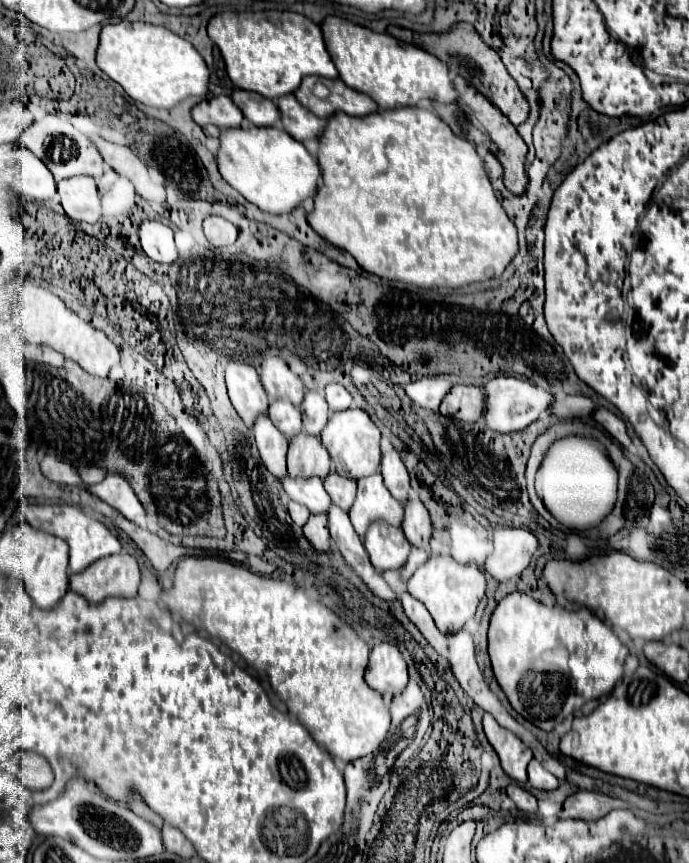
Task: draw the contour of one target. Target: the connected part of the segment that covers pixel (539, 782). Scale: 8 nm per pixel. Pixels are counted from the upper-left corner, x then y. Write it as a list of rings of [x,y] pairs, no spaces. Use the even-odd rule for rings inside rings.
[[[531,760],[529,762],[529,784],[539,790],[555,790],[559,786],[559,780],[551,772],[543,770],[543,766],[537,760]]]

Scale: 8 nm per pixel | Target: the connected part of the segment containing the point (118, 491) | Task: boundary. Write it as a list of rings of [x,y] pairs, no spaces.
[[[107,472],[107,476],[99,484],[89,486],[89,492],[99,496],[101,500],[105,500],[109,506],[119,510],[131,522],[135,522],[139,526],[145,524],[145,510],[139,504],[139,498],[135,496],[135,492],[131,492],[131,486],[127,484],[127,480],[123,476],[115,474],[115,472]]]

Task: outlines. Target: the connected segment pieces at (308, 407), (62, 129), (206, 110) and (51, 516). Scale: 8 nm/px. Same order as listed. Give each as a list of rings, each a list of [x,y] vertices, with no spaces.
[[[309,390],[301,404],[301,414],[303,414],[303,430],[311,436],[319,436],[329,420],[325,396],[321,392]]]
[[[47,116],[47,118],[41,118],[37,122],[33,122],[23,134],[21,134],[21,142],[35,154],[39,156],[45,166],[51,170],[51,174],[55,176],[55,180],[63,180],[63,178],[71,178],[71,176],[79,176],[79,174],[85,174],[85,176],[93,176],[93,178],[99,178],[103,176],[103,158],[97,150],[97,146],[87,138],[83,136],[79,130],[75,130],[69,122],[57,118],[57,116]]]
[[[215,96],[211,100],[203,100],[193,106],[191,110],[193,120],[203,126],[203,124],[215,124],[219,128],[233,128],[241,126],[243,114],[239,108],[233,104],[229,96]]]
[[[21,504],[21,514],[27,518],[27,522],[31,522],[33,526],[55,534],[59,538],[63,538],[69,544],[69,552],[71,552],[71,562],[69,568],[71,572],[83,572],[89,564],[93,564],[95,560],[103,558],[103,556],[111,556],[121,552],[121,544],[119,540],[109,532],[109,528],[105,524],[101,524],[99,520],[87,516],[79,506],[69,506],[69,504],[55,504],[55,506],[37,506],[37,504]]]

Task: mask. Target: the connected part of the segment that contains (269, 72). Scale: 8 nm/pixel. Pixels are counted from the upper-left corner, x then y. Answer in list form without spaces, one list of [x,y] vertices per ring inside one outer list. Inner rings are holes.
[[[221,12],[209,20],[207,34],[221,50],[231,82],[269,100],[293,94],[303,76],[339,76],[331,56],[327,54],[319,24],[297,12]]]

